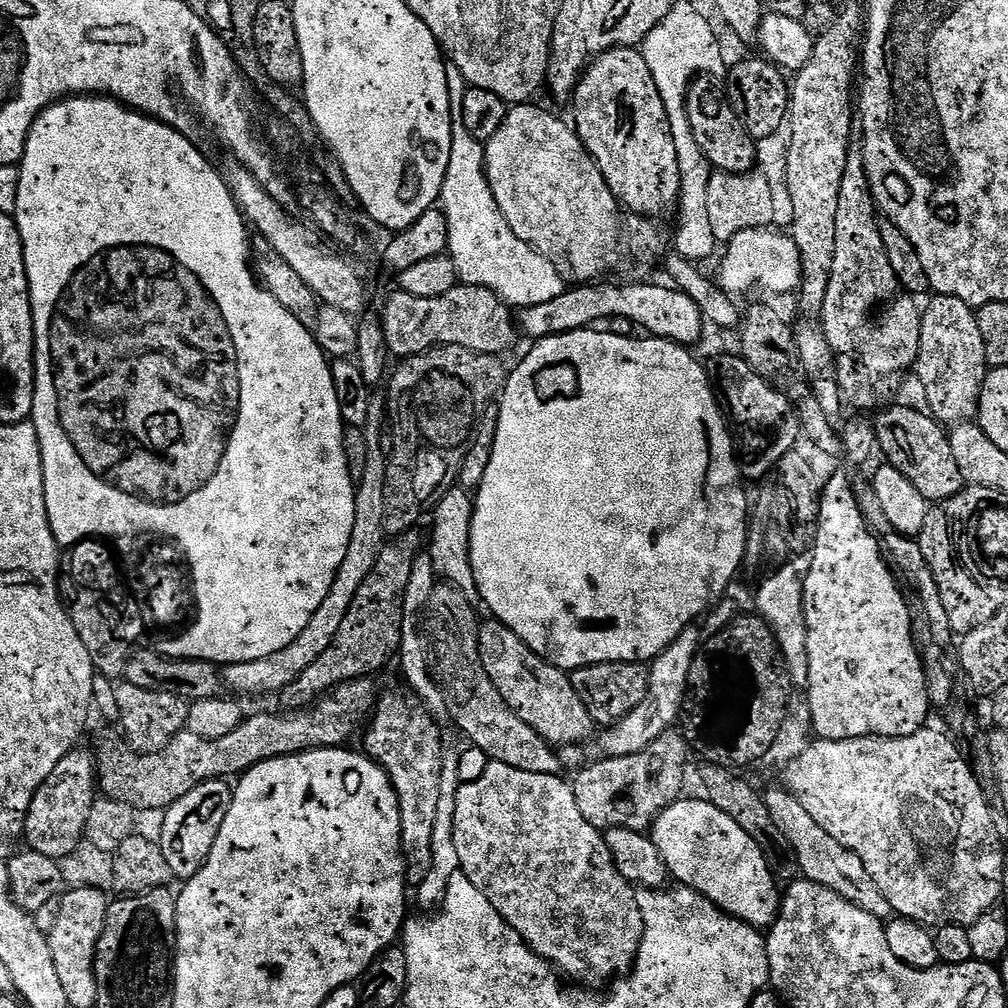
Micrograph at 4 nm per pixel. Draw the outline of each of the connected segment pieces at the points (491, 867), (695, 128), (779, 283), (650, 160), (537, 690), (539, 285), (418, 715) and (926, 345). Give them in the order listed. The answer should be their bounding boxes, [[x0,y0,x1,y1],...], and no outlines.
[[453,760,644,986],[687,76,758,173],[717,228,801,296],[574,47,680,208],[478,618,594,746],[439,110,566,309],[363,692,443,886],[914,295,990,426]]

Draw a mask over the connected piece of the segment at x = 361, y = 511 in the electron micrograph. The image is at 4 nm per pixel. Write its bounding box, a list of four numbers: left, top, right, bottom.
[223,432,386,693]

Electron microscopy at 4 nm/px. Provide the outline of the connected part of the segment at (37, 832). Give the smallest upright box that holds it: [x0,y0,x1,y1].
[23,746,98,862]

